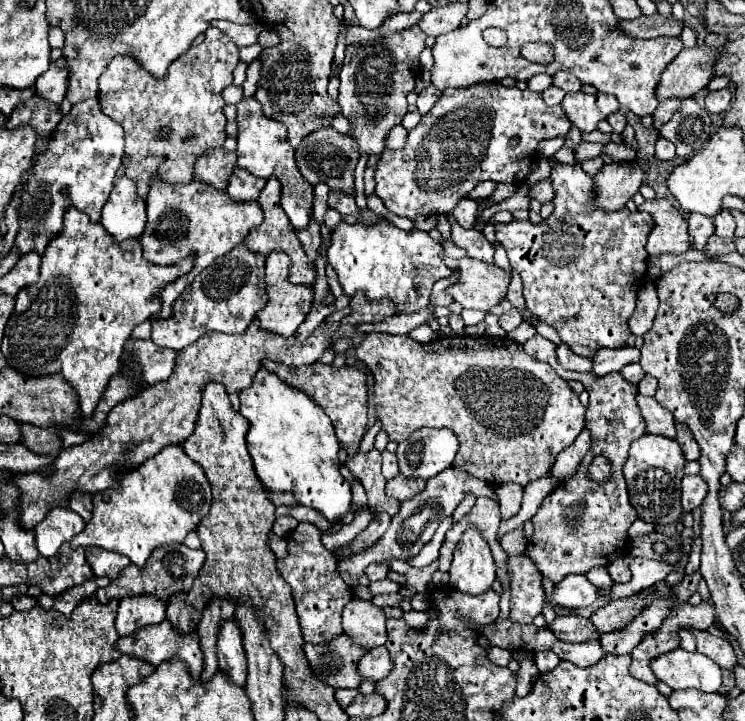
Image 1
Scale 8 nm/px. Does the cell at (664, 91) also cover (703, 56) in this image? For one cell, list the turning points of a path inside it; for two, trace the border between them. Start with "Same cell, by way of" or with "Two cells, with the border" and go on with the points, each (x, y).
Same cell, by way of (679, 71)

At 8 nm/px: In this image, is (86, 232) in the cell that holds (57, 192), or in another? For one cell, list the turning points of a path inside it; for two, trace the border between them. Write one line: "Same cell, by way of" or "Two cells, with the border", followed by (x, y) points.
Two cells, with the border (47, 246), (63, 229), (64, 215), (70, 207), (81, 210), (82, 213), (85, 213), (85, 216), (90, 218), (92, 223), (100, 222)

